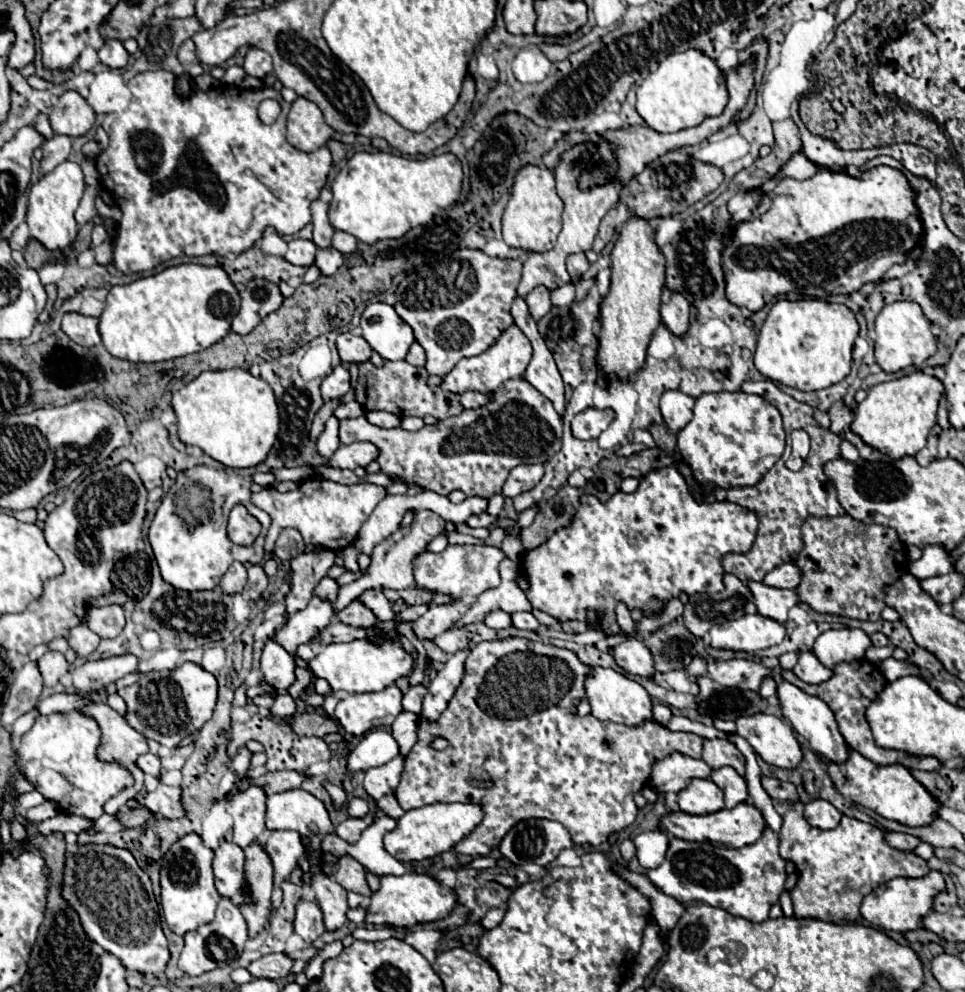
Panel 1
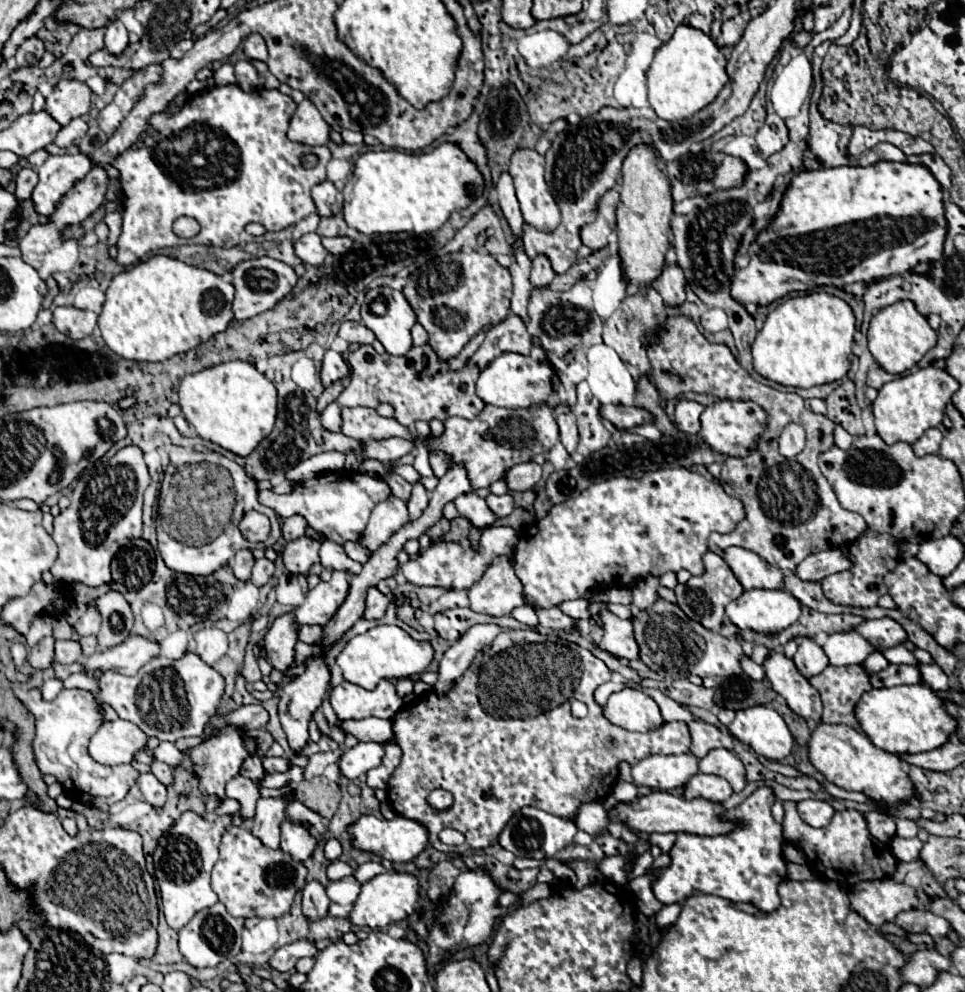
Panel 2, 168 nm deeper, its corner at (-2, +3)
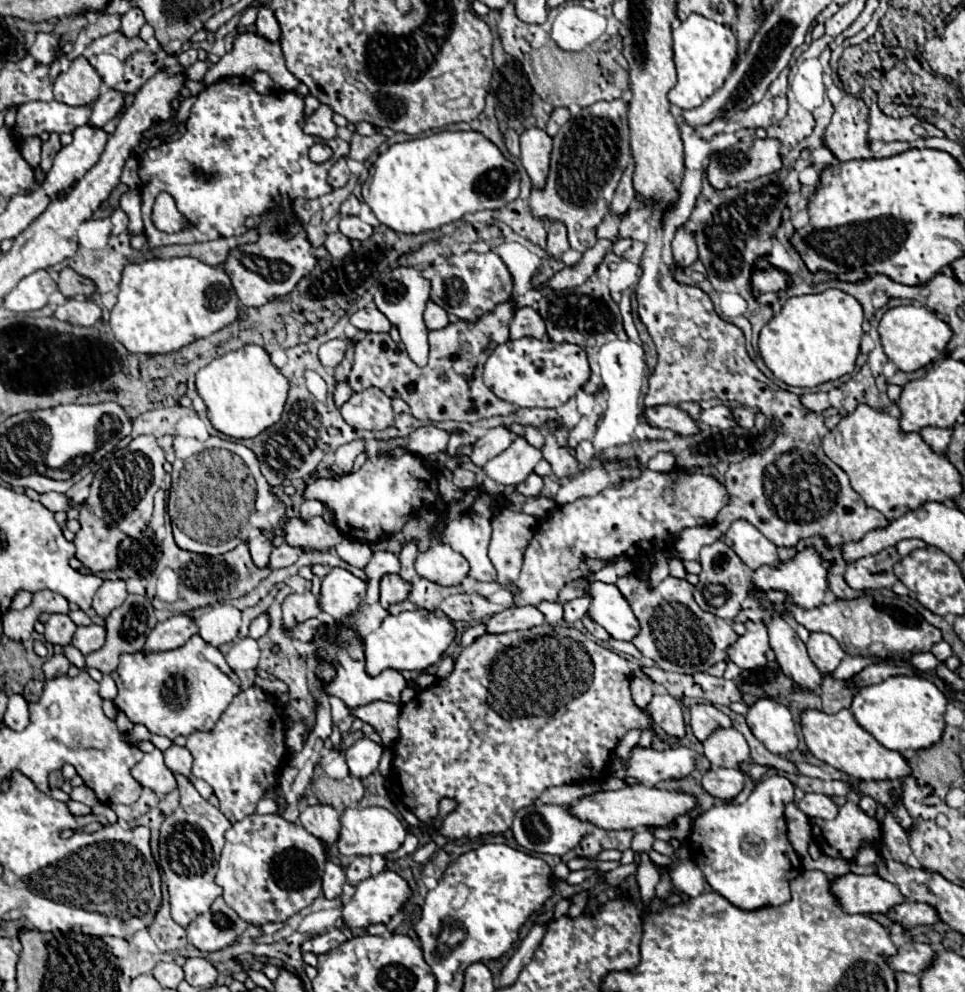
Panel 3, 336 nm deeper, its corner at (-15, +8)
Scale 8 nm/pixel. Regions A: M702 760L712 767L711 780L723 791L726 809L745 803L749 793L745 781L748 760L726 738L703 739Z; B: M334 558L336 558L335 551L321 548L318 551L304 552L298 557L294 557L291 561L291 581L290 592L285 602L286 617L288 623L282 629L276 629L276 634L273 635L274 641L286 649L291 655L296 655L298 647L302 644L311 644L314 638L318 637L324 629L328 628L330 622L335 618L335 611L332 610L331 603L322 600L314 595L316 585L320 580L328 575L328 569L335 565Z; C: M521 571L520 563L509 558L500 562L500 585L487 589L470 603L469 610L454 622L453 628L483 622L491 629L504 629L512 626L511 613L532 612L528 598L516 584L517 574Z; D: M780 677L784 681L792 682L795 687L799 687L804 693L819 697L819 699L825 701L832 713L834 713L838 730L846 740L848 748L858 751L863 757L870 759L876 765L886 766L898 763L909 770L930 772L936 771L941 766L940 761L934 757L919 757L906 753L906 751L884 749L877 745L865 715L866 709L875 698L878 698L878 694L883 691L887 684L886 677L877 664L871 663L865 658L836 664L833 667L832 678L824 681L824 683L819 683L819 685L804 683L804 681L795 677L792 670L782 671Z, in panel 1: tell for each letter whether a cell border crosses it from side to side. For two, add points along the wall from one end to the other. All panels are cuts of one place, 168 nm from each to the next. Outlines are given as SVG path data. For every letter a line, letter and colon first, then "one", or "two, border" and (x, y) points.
A: two, border (712, 770), (719, 766), (731, 766), (744, 778)
B: two, border (315, 596), (303, 608), (286, 616)
C: two, border (509, 614), (496, 608), (493, 611), (489, 611), (484, 616), (483, 621)
D: one

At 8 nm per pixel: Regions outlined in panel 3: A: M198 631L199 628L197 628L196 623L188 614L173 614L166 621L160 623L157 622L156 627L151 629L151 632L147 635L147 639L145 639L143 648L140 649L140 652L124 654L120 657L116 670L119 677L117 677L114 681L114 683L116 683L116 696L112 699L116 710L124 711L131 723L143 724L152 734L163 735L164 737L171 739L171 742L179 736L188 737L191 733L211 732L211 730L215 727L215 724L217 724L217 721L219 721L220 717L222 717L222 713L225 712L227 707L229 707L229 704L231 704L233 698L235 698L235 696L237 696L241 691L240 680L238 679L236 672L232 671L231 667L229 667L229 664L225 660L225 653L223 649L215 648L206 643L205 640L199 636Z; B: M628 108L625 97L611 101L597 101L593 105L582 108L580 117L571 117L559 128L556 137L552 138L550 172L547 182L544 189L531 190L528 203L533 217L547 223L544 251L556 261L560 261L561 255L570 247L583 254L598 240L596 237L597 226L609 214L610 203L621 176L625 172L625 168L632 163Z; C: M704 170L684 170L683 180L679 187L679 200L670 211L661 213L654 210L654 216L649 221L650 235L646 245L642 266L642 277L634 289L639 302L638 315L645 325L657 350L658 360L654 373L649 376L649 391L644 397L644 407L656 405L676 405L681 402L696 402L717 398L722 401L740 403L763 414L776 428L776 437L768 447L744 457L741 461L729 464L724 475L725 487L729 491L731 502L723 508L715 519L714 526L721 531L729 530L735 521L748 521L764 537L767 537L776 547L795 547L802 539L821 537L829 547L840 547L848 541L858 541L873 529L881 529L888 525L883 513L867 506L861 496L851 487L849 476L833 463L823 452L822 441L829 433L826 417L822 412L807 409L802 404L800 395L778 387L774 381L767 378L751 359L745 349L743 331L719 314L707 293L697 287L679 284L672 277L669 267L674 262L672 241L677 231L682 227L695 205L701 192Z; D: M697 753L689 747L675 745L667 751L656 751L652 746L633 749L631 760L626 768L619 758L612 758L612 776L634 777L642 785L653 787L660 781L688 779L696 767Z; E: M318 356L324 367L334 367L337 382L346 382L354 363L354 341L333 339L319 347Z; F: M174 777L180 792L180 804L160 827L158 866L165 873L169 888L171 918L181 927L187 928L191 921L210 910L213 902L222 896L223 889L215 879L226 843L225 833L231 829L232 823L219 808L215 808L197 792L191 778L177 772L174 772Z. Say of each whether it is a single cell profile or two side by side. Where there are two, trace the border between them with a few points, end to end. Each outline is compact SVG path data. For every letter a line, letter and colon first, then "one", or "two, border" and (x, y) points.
A: two, border (197, 634), (193, 634), (176, 648), (151, 652), (149, 654), (139, 652)
B: two, border (547, 223), (554, 221), (561, 223), (565, 227), (566, 237), (570, 246)
C: one
D: one
E: two, border (346, 340), (344, 356), (341, 362), (334, 367)
F: one

